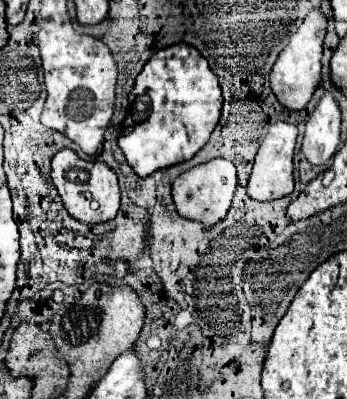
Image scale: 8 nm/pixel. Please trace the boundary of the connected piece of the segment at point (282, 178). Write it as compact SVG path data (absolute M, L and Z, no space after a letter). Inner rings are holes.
M277 121L269 127L255 163L253 163L253 171L247 183L247 193L249 197L257 199L257 201L273 201L279 197L285 197L293 191L293 153L295 153L295 139L297 139L297 127L287 123L287 121Z

